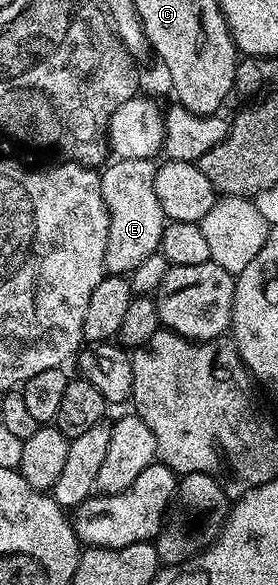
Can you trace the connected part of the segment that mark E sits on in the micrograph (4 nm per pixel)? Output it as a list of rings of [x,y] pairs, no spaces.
[[[118,158],[113,162],[107,163],[98,177],[100,194],[110,219],[106,243],[106,270],[110,274],[133,274],[136,266],[144,262],[144,258],[155,255],[159,249],[162,230],[168,221],[160,210],[160,202],[154,193],[155,161]]]

